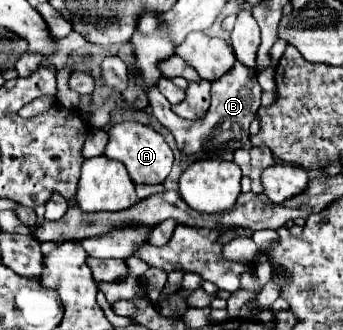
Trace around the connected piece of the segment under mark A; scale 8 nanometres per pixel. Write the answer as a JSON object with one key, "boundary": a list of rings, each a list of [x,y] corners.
{"boundary":[[[136,121],[116,123],[108,129],[108,143],[104,147],[104,155],[124,163],[134,183],[162,183],[172,169],[172,149],[166,145],[164,137]]]}

